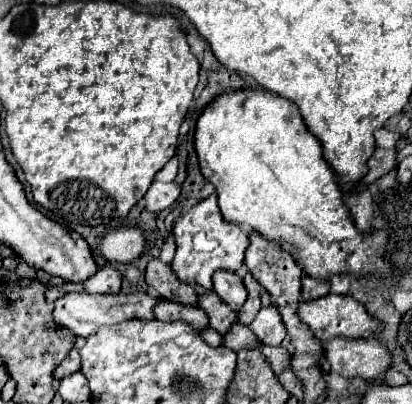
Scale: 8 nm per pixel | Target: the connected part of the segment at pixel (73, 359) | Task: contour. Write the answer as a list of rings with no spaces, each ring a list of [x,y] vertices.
[[[74,348],[72,354],[70,354],[70,356],[68,356],[68,358],[66,358],[58,368],[56,368],[56,378],[62,380],[62,378],[66,378],[66,376],[78,372],[80,366],[82,366],[82,362],[80,362],[80,354],[78,354],[78,350]]]

